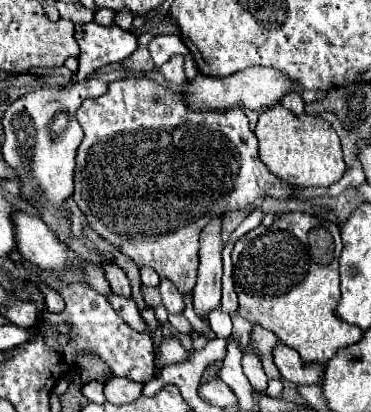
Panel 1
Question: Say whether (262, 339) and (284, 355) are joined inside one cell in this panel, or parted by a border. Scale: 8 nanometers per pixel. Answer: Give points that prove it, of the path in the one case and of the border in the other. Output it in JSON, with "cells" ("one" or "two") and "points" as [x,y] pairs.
{"cells":"two","points":[[280,341],[277,342],[277,345],[272,349],[272,359],[275,363],[275,366],[279,369],[280,377],[282,377]]}

